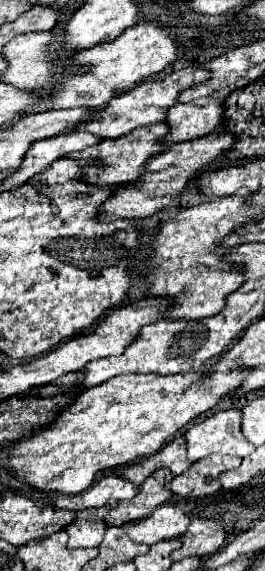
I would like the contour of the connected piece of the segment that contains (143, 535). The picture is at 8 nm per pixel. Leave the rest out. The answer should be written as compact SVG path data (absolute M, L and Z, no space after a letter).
M163 504L163 506L157 506L151 516L131 522L127 526L127 536L133 542L155 544L159 540L171 540L171 538L183 536L187 526L189 526L189 518L181 508Z

